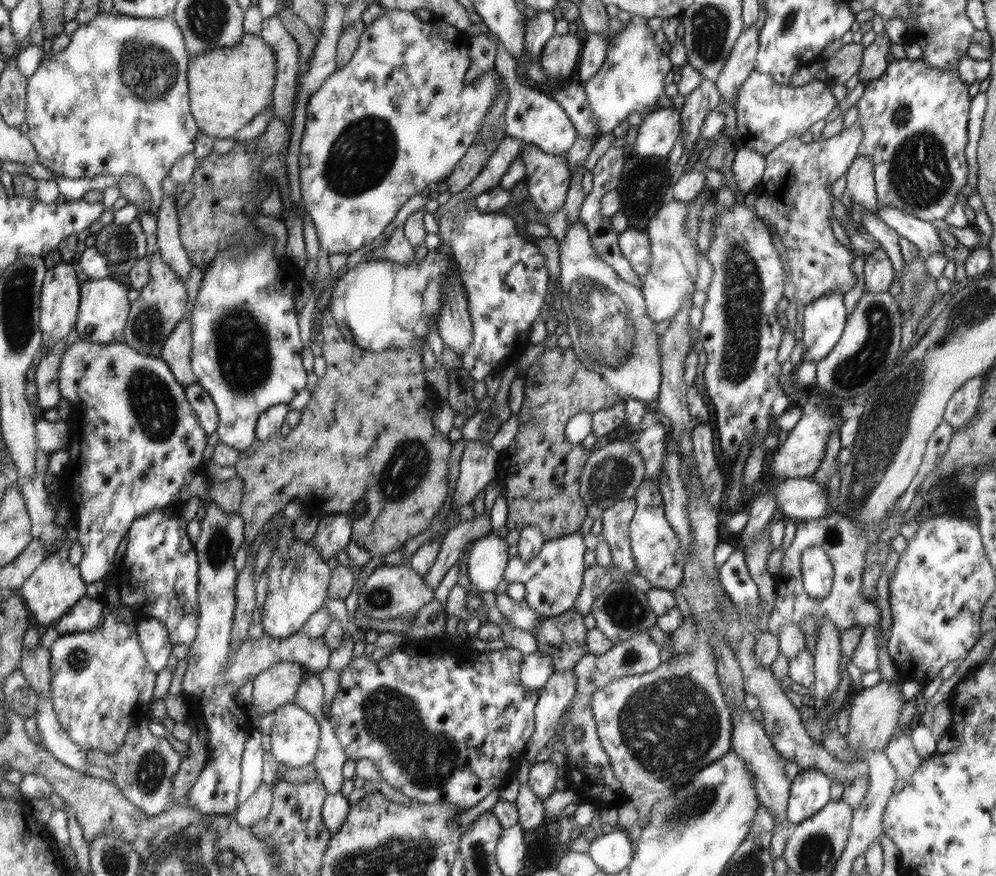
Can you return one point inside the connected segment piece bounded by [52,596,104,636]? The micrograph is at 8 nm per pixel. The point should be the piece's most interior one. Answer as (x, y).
(87, 614)

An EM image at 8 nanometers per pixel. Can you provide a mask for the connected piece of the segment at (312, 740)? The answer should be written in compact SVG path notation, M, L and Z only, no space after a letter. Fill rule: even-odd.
M285 704L273 713L271 755L287 768L304 768L313 764L318 754L318 720L300 705Z

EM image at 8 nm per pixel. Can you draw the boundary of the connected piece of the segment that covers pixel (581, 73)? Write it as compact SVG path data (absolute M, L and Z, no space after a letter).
M588 34L583 44L582 56L578 64L576 76L579 83L587 82L598 73L608 53L608 41L604 35Z

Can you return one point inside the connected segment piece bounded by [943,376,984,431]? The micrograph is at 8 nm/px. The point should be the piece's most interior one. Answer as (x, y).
(959, 410)

